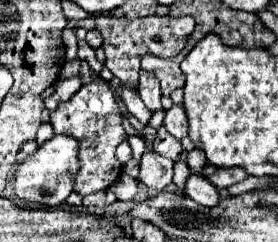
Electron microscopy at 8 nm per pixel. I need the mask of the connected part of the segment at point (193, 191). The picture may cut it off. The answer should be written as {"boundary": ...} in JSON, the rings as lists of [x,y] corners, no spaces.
{"boundary":[[[189,175],[183,187],[183,195],[189,195],[193,201],[197,201],[199,205],[205,207],[213,207],[219,199],[217,189],[213,185],[209,185],[209,181],[201,175]]]}

